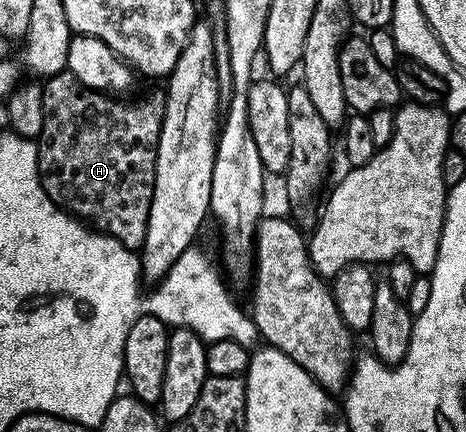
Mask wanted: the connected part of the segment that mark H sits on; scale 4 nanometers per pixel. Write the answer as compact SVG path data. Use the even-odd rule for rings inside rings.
M66 70L46 77L43 84L43 125L37 143L39 181L45 194L49 194L58 208L65 209L95 231L112 236L132 250L142 249L145 242L145 226L149 222L149 206L153 202L157 142L161 134L164 99L164 93L159 91L148 100L126 104L123 98L85 86Z

